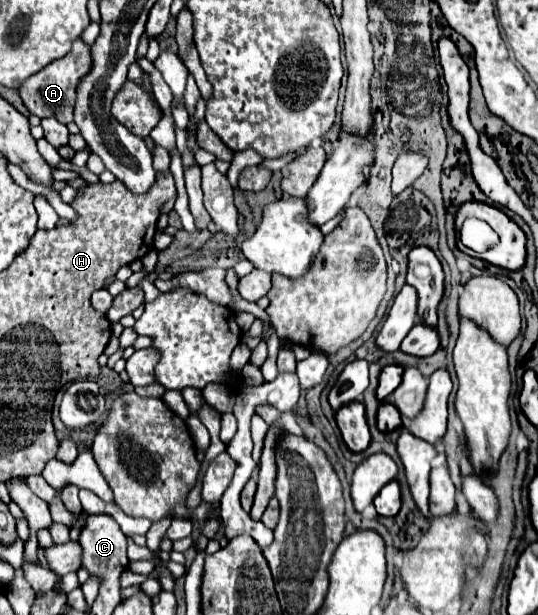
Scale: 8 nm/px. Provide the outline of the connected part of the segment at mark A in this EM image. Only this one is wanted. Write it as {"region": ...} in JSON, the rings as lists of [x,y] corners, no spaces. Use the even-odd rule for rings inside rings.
{"region":[[[76,39],[70,53],[62,59],[50,63],[42,73],[36,73],[34,77],[28,77],[20,85],[20,97],[28,111],[40,119],[44,117],[56,117],[60,123],[68,125],[74,119],[74,103],[76,103],[76,89],[82,77],[86,77],[92,69],[92,57],[90,57],[90,45],[86,45],[82,39]]]}

